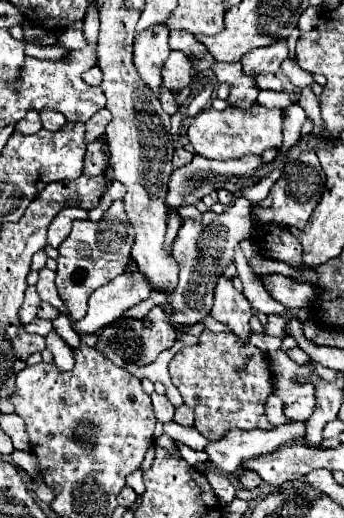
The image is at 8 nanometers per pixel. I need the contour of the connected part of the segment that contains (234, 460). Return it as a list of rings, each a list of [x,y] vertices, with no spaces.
[[[290,420],[272,430],[244,432],[244,430],[234,428],[222,440],[210,442],[204,450],[208,452],[216,468],[232,474],[248,458],[256,458],[260,454],[278,450],[280,446],[288,446],[292,442],[302,440],[304,430],[306,430],[306,422],[300,422],[300,420]]]

